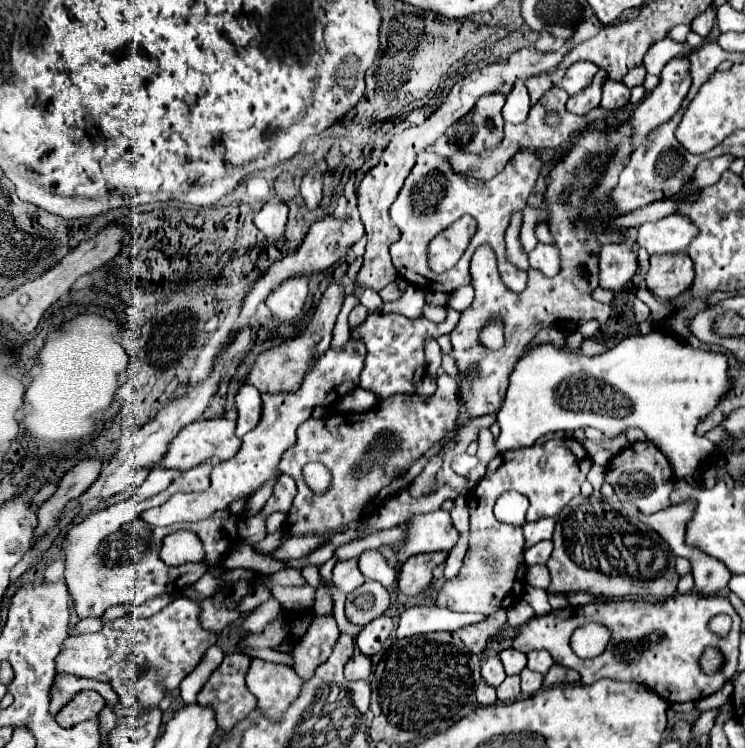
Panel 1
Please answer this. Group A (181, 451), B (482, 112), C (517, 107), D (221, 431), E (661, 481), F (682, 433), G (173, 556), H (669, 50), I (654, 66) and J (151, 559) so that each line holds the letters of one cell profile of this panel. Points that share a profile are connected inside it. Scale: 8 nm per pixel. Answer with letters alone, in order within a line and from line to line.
A D
B
C
E
F
G
H I
J

